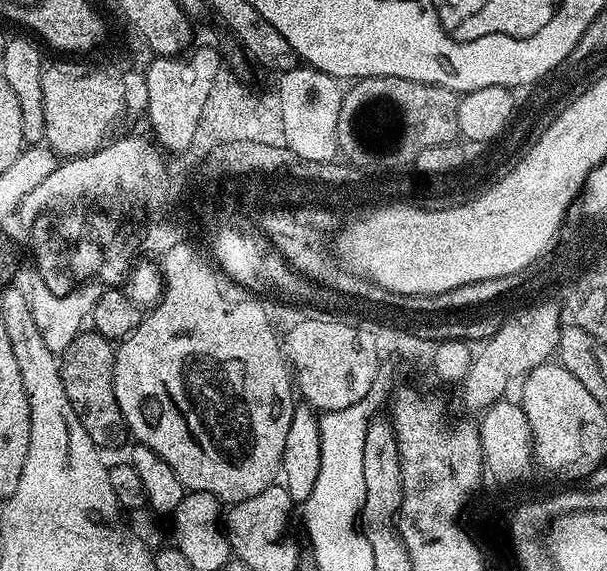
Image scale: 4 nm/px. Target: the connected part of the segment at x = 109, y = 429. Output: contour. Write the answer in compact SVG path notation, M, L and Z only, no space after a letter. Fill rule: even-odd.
M92 329L75 336L59 359L59 376L65 389L65 397L69 397L81 425L100 449L115 447L129 435L127 422L121 413L121 405L117 405L113 389L115 352L112 340L98 335Z

